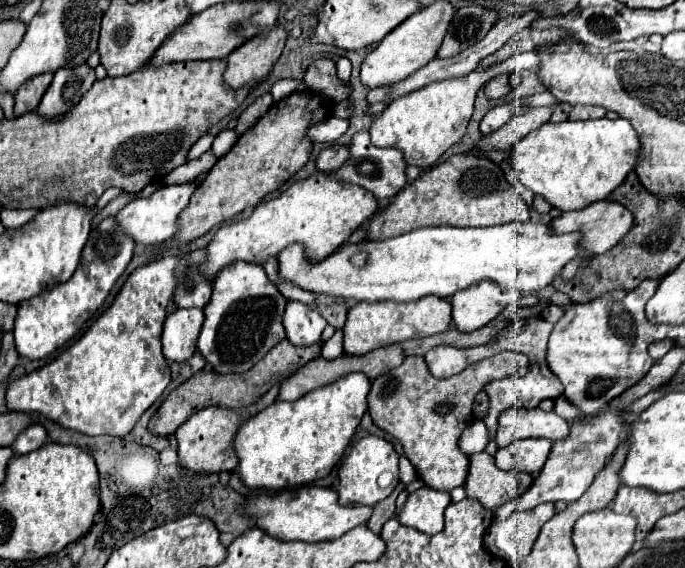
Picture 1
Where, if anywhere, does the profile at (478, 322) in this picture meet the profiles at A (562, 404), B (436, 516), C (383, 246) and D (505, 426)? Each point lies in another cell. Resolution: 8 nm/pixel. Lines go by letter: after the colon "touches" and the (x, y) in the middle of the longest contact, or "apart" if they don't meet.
A: apart
B: apart
C: touches (478, 283)
D: apart

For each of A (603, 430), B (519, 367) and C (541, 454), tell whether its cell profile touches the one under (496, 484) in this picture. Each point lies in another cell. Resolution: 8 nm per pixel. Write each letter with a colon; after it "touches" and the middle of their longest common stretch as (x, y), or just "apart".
A: touches (526, 490)
B: touches (467, 471)
C: touches (509, 469)

